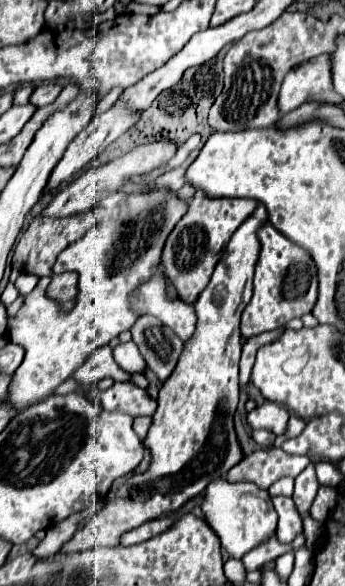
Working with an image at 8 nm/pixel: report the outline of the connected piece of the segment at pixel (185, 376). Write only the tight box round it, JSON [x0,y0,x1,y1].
[61,201,267,553]

